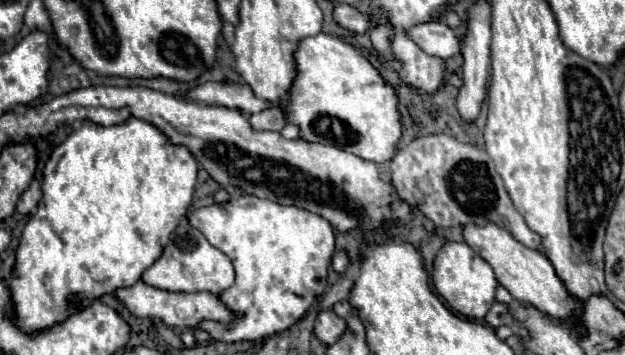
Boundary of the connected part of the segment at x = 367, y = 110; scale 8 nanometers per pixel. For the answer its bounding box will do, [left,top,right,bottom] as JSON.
[283,32,403,164]

